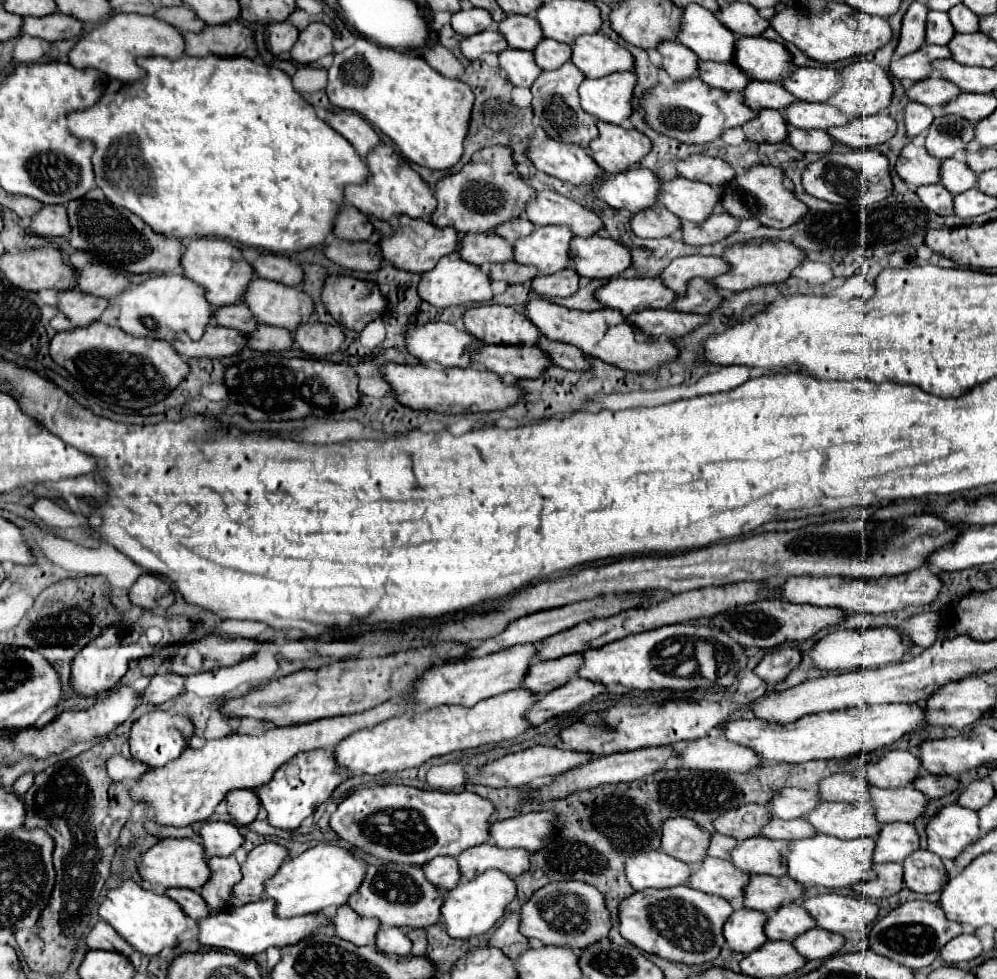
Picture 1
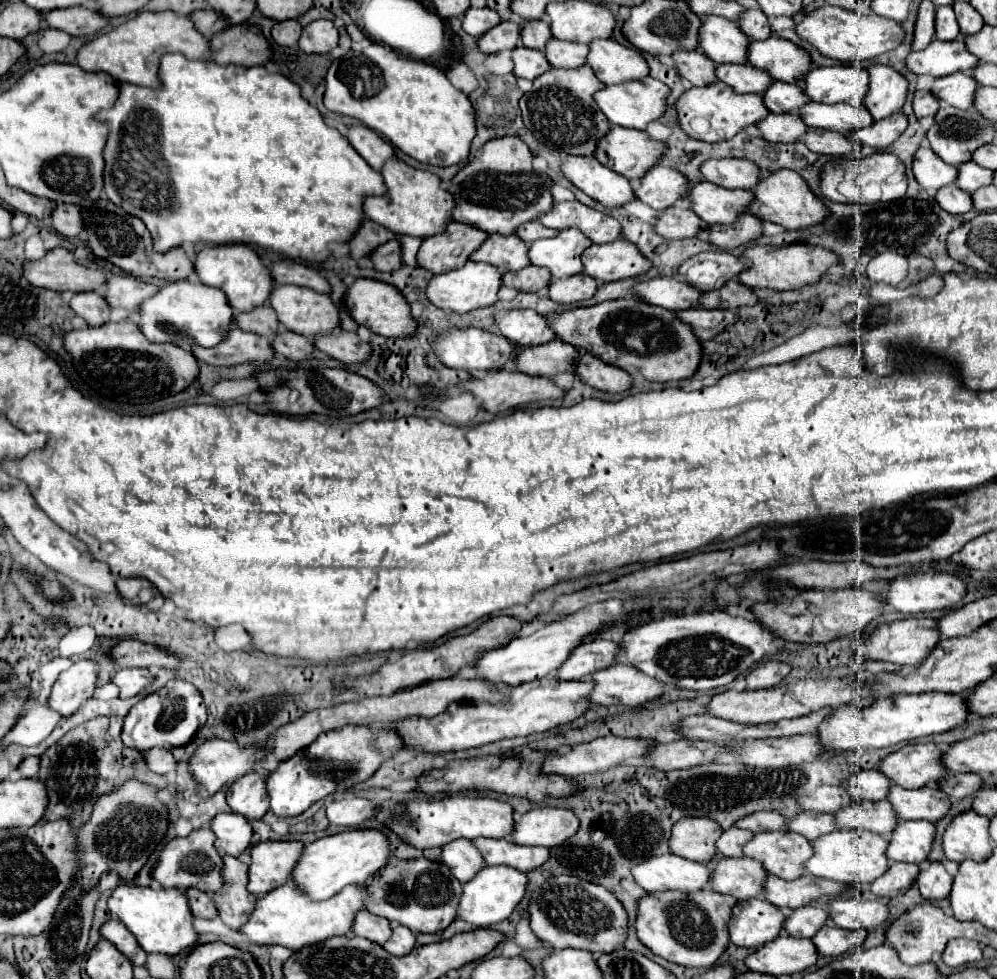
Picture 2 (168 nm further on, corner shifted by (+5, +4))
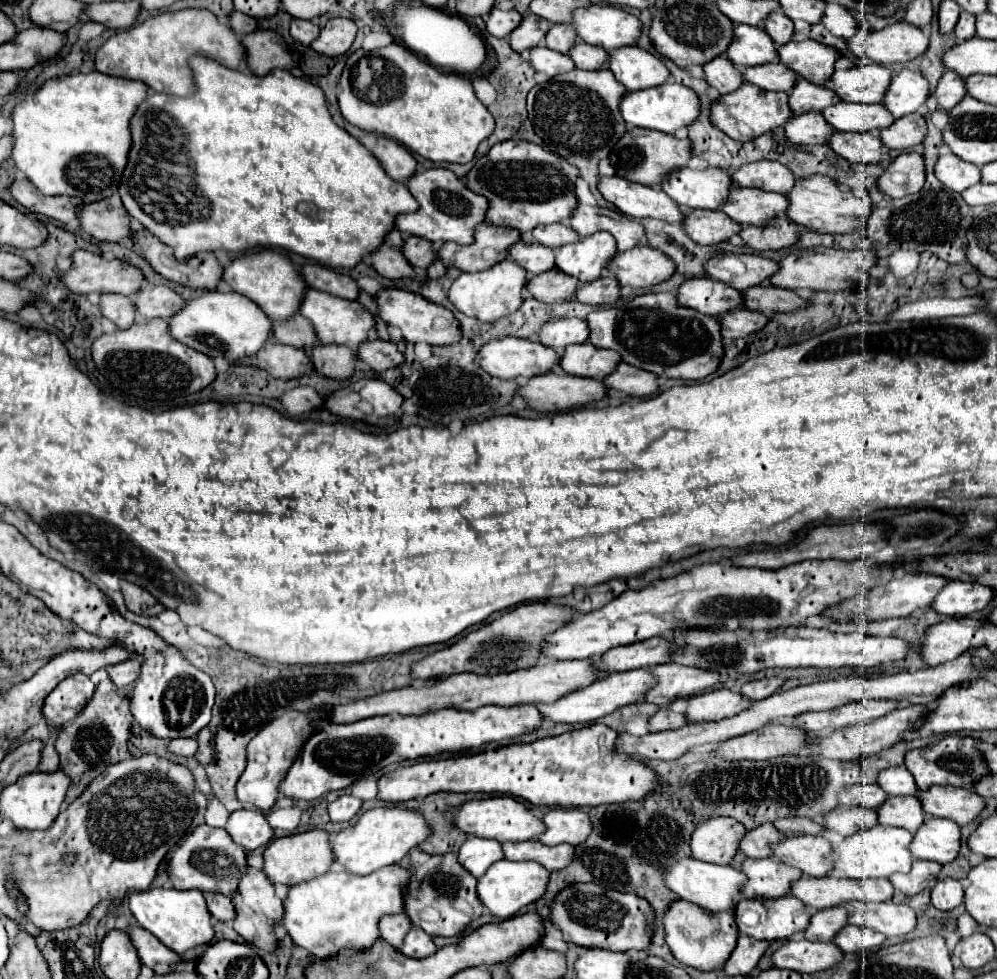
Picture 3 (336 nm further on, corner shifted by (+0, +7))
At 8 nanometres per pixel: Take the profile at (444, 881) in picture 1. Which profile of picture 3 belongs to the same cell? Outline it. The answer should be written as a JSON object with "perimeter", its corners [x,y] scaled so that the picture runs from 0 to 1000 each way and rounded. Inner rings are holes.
{"perimeter":[[[468,855],[460,867],[460,882],[478,898],[501,877],[505,877],[503,861],[494,857]]]}

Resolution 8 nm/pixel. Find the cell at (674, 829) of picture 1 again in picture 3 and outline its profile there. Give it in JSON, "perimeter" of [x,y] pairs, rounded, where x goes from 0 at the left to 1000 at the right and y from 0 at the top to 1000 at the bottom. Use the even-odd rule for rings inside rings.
{"perimeter":[[[715,835],[703,839],[693,853],[693,869],[701,879],[719,884],[733,882],[739,871],[741,857],[747,853],[747,845],[733,835]]]}

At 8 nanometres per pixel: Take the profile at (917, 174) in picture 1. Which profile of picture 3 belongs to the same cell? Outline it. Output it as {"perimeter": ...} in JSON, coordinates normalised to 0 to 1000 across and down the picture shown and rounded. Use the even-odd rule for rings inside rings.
{"perimeter":[[[956,156],[944,158],[940,162],[938,179],[940,179],[940,183],[944,187],[948,187],[948,191],[952,191],[954,195],[960,195],[960,197],[964,197],[966,193],[970,193],[970,191],[974,191],[974,189],[984,185],[982,171],[962,162]]]}

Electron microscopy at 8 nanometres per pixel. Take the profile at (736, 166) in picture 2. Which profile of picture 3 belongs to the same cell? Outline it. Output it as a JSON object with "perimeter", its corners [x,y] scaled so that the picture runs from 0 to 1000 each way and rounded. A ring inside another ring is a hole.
{"perimeter":[[[779,164],[749,166],[747,171],[741,171],[739,175],[735,175],[733,183],[737,189],[743,189],[743,191],[759,191],[765,195],[777,195],[785,199],[797,187],[795,177]]]}

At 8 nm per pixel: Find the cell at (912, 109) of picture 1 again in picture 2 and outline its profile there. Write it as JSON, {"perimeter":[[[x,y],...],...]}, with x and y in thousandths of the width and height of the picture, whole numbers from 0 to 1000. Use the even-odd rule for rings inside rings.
{"perimeter":[[[919,92],[917,96],[917,116],[921,121],[937,118],[943,110],[943,102],[933,92]]]}

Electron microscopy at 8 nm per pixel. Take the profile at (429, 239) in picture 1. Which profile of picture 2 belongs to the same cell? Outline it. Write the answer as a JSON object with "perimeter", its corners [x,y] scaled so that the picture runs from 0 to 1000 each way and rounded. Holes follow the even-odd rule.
{"perimeter":[[[451,227],[445,239],[425,243],[419,255],[419,268],[423,274],[445,280],[461,274],[469,268],[471,259],[489,243],[485,235],[467,231],[461,227]]]}

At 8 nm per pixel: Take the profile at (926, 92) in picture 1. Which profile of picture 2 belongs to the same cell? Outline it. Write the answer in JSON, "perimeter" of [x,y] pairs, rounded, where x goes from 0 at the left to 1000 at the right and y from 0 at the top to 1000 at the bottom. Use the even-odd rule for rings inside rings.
{"perimeter":[[[959,74],[959,76],[953,76],[953,78],[941,80],[937,84],[937,88],[935,88],[935,94],[947,106],[953,106],[953,108],[971,112],[971,110],[977,108],[979,90],[981,90],[981,84],[973,76]]]}

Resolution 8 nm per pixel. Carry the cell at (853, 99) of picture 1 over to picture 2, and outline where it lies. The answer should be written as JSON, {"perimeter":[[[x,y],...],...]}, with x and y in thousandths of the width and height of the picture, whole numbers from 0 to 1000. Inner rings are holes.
{"perimeter":[[[887,65],[873,67],[873,92],[867,106],[879,123],[903,114],[909,98],[911,82],[903,74]]]}

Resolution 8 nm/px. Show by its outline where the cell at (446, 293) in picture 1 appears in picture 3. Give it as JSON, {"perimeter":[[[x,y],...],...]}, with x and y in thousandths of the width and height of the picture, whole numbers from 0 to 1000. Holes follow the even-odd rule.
{"perimeter":[[[507,265],[503,269],[496,269],[494,273],[482,277],[482,279],[462,279],[452,295],[448,297],[448,305],[454,309],[454,314],[468,324],[476,324],[480,328],[496,328],[501,324],[513,322],[523,312],[523,297],[529,289],[529,277],[523,275],[517,267]]]}

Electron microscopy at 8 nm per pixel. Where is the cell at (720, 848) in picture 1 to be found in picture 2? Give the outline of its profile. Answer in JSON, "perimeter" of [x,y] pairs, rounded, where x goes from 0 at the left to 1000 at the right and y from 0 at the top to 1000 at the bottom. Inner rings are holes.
{"perimeter":[[[734,846],[728,848],[722,858],[718,860],[718,868],[724,874],[734,874],[734,876],[746,876],[746,862],[752,860],[756,856],[756,850],[752,848],[744,848],[744,846]]]}

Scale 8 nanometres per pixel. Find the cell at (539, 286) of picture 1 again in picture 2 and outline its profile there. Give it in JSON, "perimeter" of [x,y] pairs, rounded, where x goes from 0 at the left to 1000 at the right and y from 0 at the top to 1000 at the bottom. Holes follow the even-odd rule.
{"perimeter":[[[578,280],[574,284],[564,284],[564,286],[554,284],[552,288],[552,304],[560,311],[590,306],[598,300],[598,296],[600,296],[600,290],[590,280]]]}

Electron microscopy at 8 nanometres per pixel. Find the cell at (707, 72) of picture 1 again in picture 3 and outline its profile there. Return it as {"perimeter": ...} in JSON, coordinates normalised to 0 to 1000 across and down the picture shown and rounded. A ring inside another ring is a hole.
{"perimeter":[[[781,62],[759,66],[759,68],[749,68],[745,73],[745,81],[767,93],[787,93],[789,95],[797,87],[797,75]]]}

